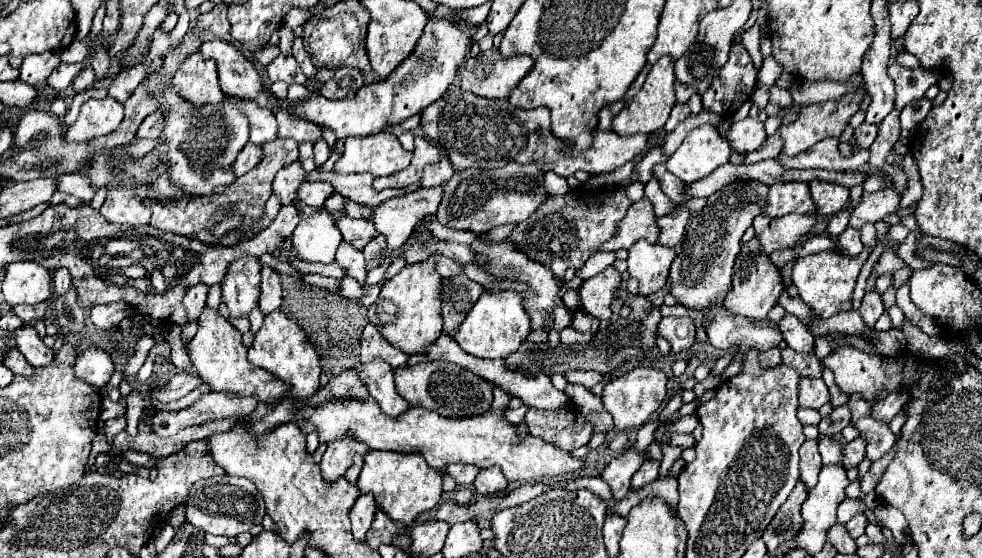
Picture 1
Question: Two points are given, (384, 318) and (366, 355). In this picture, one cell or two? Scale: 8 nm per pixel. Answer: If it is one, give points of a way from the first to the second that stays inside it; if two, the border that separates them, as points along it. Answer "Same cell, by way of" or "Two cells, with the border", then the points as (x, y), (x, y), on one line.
Two cells, with the border (369, 322), (377, 326), (381, 334), (394, 347), (401, 349), (409, 356)

